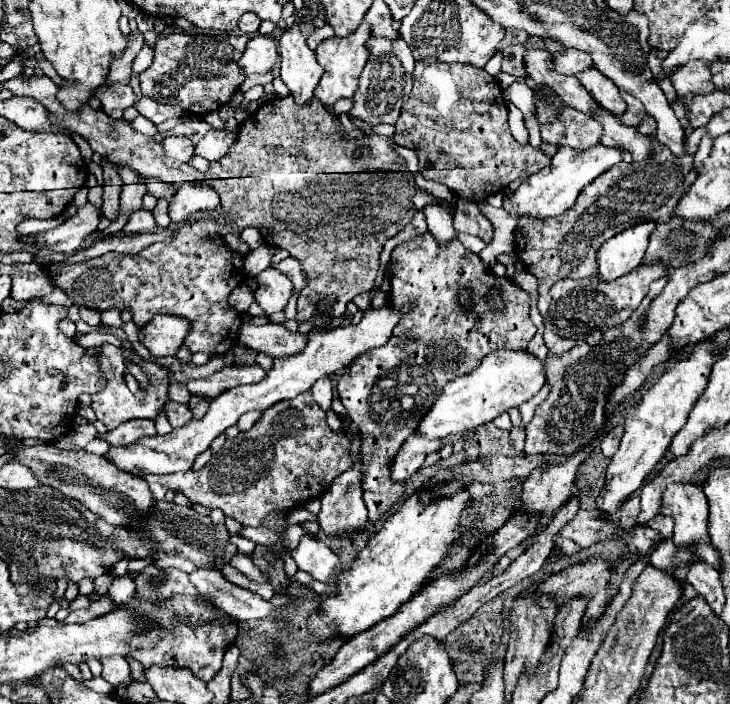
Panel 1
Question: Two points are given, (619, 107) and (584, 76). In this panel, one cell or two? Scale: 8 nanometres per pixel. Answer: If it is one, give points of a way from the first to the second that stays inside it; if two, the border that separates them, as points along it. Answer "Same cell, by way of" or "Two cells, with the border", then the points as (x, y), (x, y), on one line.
Same cell, by way of (600, 95)

